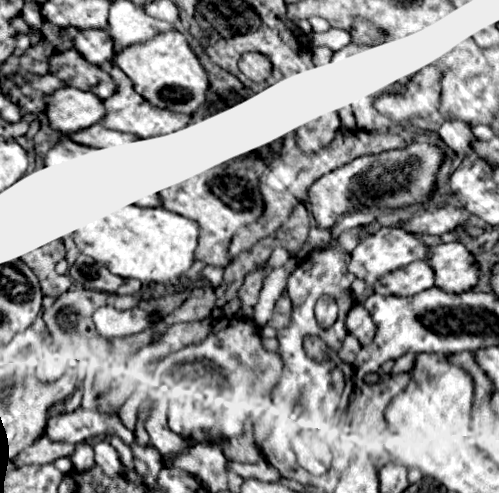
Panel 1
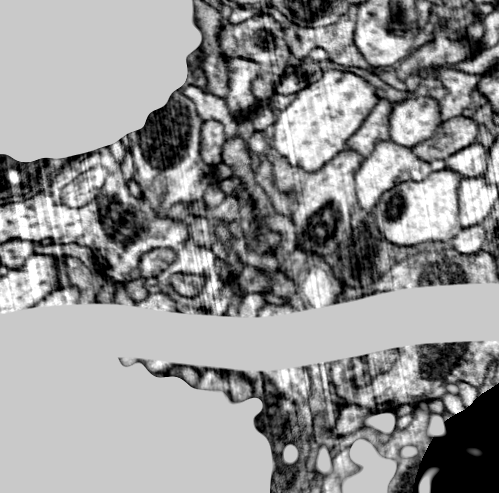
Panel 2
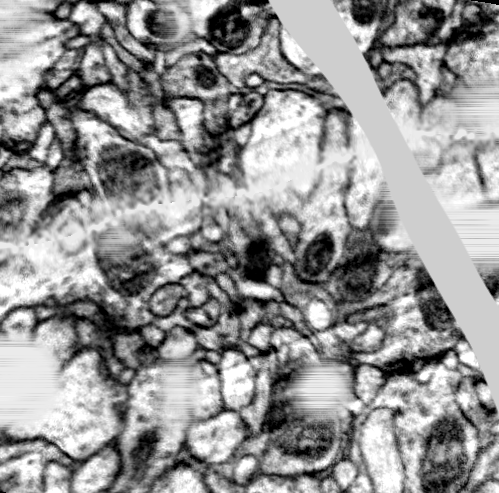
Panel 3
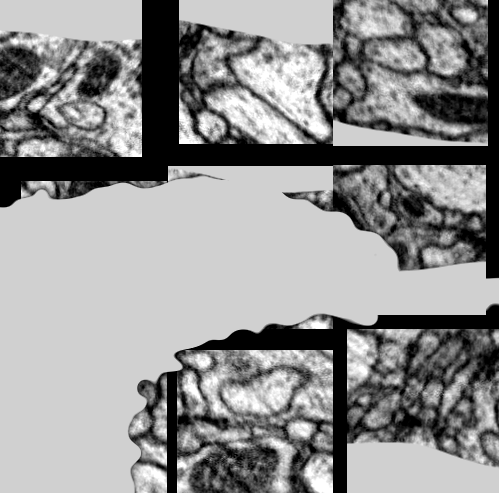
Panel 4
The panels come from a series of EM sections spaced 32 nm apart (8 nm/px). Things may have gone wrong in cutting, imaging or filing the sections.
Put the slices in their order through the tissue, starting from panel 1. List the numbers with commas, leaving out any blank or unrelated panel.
1, 4, 2, 3

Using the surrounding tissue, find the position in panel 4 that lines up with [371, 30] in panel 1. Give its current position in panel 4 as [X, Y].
[238, 359]

